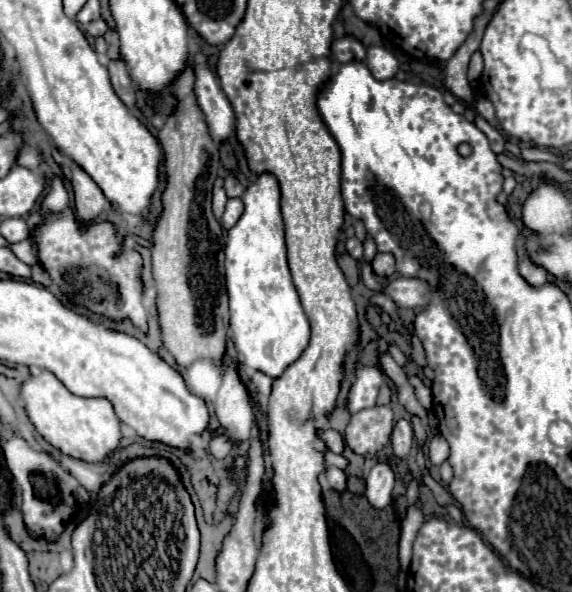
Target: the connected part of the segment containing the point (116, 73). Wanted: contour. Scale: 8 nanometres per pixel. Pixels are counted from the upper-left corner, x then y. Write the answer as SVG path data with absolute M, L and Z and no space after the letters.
M108 60L108 72L110 72L114 92L128 108L132 108L136 104L136 92L132 86L132 78L126 70L126 64L122 60Z

